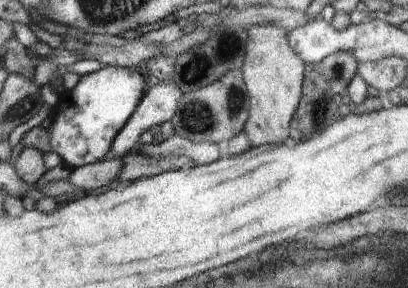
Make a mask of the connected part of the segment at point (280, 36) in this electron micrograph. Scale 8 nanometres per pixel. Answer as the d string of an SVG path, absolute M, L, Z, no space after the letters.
M250 25L247 28L246 55L241 67L250 99L244 131L254 146L282 145L288 139L288 127L301 100L306 64L290 47L286 31L274 25Z

